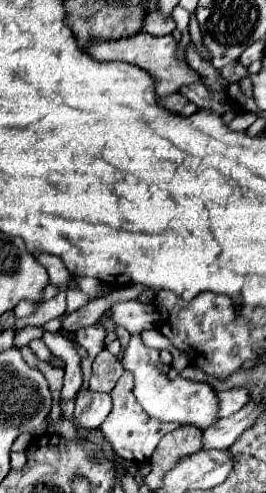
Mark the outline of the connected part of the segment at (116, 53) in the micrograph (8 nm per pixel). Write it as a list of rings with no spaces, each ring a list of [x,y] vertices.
[[[139,33],[139,35],[133,35],[131,39],[115,39],[115,41],[107,41],[107,43],[91,43],[91,47],[87,47],[87,53],[93,59],[99,59],[99,61],[125,61],[125,63],[131,63],[131,65],[147,71],[155,79],[157,97],[167,97],[167,95],[175,93],[181,85],[201,81],[201,77],[185,61],[179,61],[175,57],[175,49],[177,49],[177,41],[171,35],[153,37],[149,33]]]

